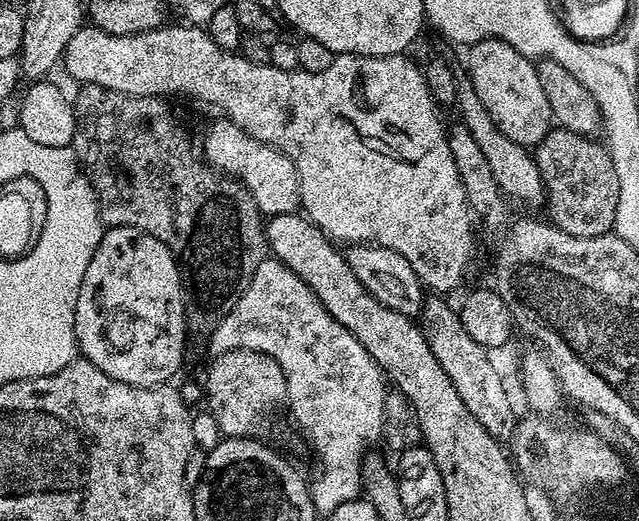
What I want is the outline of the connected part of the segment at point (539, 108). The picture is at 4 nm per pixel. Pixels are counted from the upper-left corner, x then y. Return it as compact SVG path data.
M481 39L470 44L467 55L466 78L473 85L481 105L489 109L489 117L517 145L528 149L538 147L548 131L552 130L553 120L549 101L541 90L541 81L537 81L536 64L522 55L513 45L500 39Z

